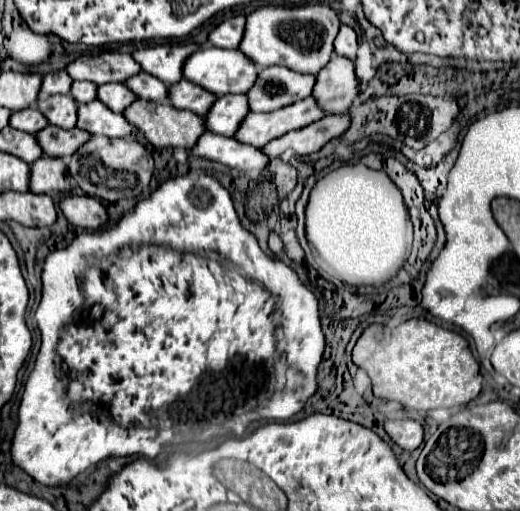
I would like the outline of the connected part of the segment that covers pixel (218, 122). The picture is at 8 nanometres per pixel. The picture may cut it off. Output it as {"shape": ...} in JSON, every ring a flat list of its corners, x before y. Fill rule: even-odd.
{"shape":[[226,95,218,97,210,111,204,115,204,127,210,133,234,137,234,129,238,129,238,121,246,117,246,97,244,95]]}

